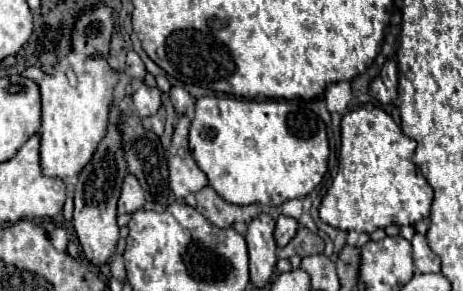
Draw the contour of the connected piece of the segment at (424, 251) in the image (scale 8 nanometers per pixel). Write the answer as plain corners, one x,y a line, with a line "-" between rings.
416,232
412,238
412,246
414,246
414,266
420,272
440,272
440,258
430,250
424,234

